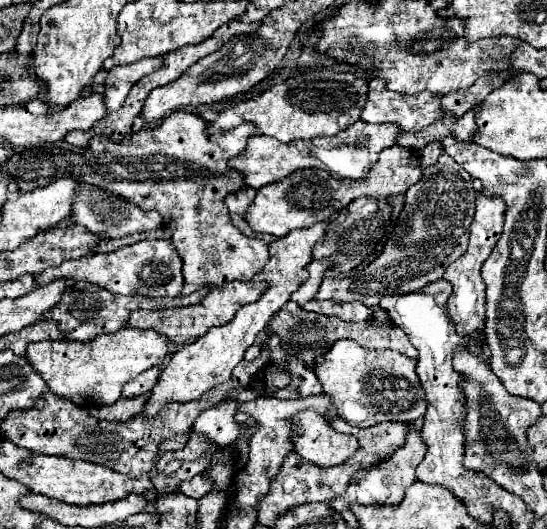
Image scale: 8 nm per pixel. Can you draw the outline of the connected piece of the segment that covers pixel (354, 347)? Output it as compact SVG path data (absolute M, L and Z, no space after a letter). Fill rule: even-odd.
M341 339L341 341L335 341L333 347L325 355L315 359L313 373L317 375L319 383L323 385L323 393L327 397L331 397L331 403L343 421L347 421L349 425L355 425L355 427L373 427L383 421L409 423L409 421L423 417L427 403L425 403L425 393L419 385L419 377L415 373L415 363L417 363L415 359L403 357L401 353L395 353L389 349L387 351L385 349L363 349L355 341Z

